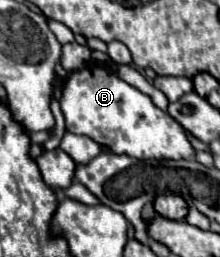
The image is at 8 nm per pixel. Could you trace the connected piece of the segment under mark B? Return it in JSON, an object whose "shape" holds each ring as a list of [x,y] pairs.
{"shape":[[[91,65],[91,69],[85,67],[67,75],[61,93],[61,111],[69,133],[87,135],[117,155],[129,155],[139,161],[193,159],[193,147],[181,125],[155,107],[151,97],[101,65]]]}

